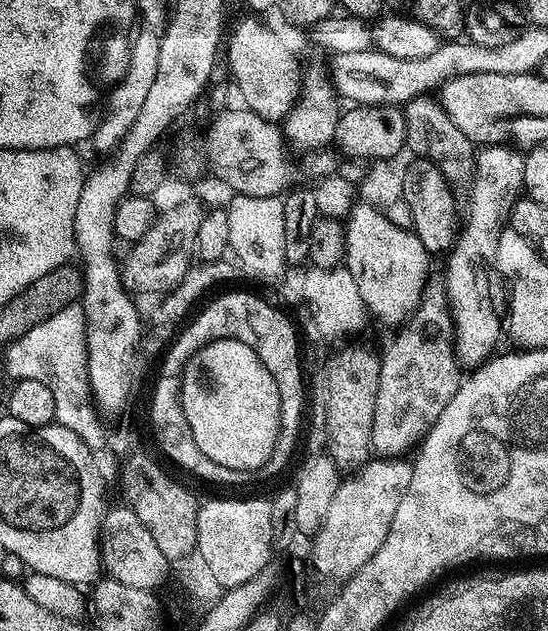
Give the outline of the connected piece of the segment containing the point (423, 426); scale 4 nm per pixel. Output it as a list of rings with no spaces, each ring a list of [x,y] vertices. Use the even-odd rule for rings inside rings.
[[[436,277],[429,278],[428,283],[424,287],[424,298],[417,305],[415,311],[408,316],[406,322],[399,328],[400,331],[392,339],[392,344],[385,349],[384,355],[379,356],[380,376],[378,377],[378,401],[374,401],[374,429],[372,430],[372,450],[379,458],[399,460],[408,450],[419,448],[425,437],[428,436],[428,430],[436,423],[438,417],[442,417],[442,409],[446,409],[446,405],[450,405],[450,397],[454,397],[454,393],[458,393],[462,382],[462,368],[456,362],[455,353],[453,351],[453,329],[452,319],[448,308],[448,299],[444,289],[443,282]]]

